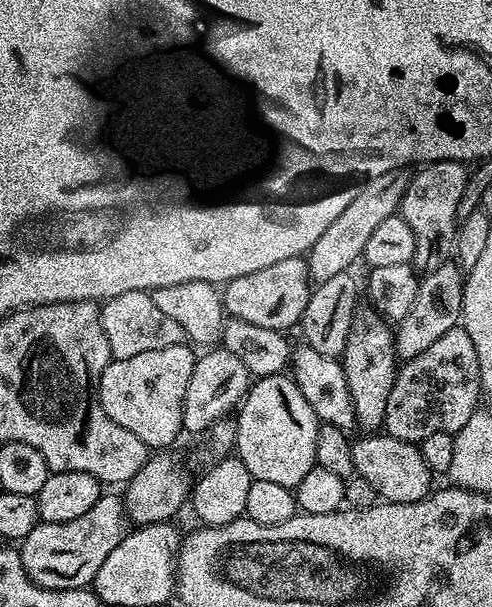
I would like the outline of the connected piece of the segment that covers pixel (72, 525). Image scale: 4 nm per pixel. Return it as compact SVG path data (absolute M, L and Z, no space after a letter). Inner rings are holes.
M104 493L97 503L76 519L63 522L40 522L21 540L22 567L31 581L46 590L76 590L88 587L95 579L109 552L127 532L124 501Z

